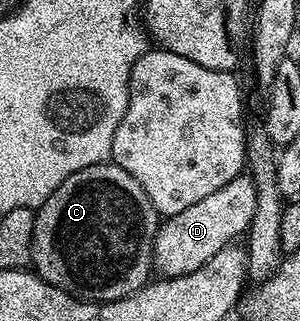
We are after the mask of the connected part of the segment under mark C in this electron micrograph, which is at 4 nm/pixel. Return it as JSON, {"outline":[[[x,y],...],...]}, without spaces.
{"outline":[[[113,163],[84,167],[80,171],[68,175],[68,179],[64,179],[64,183],[60,183],[60,187],[56,187],[56,191],[52,191],[52,195],[48,195],[48,199],[44,204],[38,206],[34,214],[34,234],[32,235],[32,255],[30,256],[33,272],[43,277],[48,283],[52,283],[52,287],[60,287],[66,292],[73,293],[88,301],[124,299],[143,289],[155,272],[154,240],[158,234],[159,224],[160,218],[156,207],[152,207],[152,199],[148,199],[144,187],[140,187],[140,183],[136,183],[136,179],[132,179],[132,175],[128,175],[128,171],[124,171],[119,165]]]}

